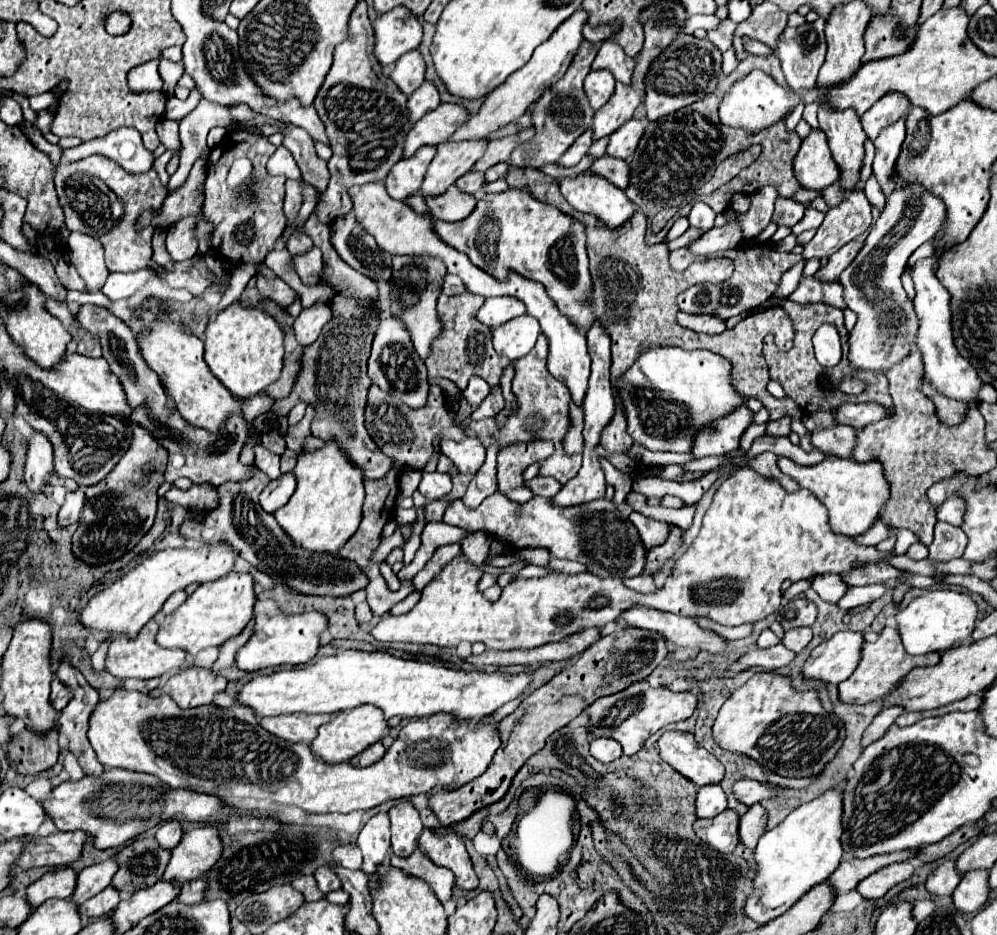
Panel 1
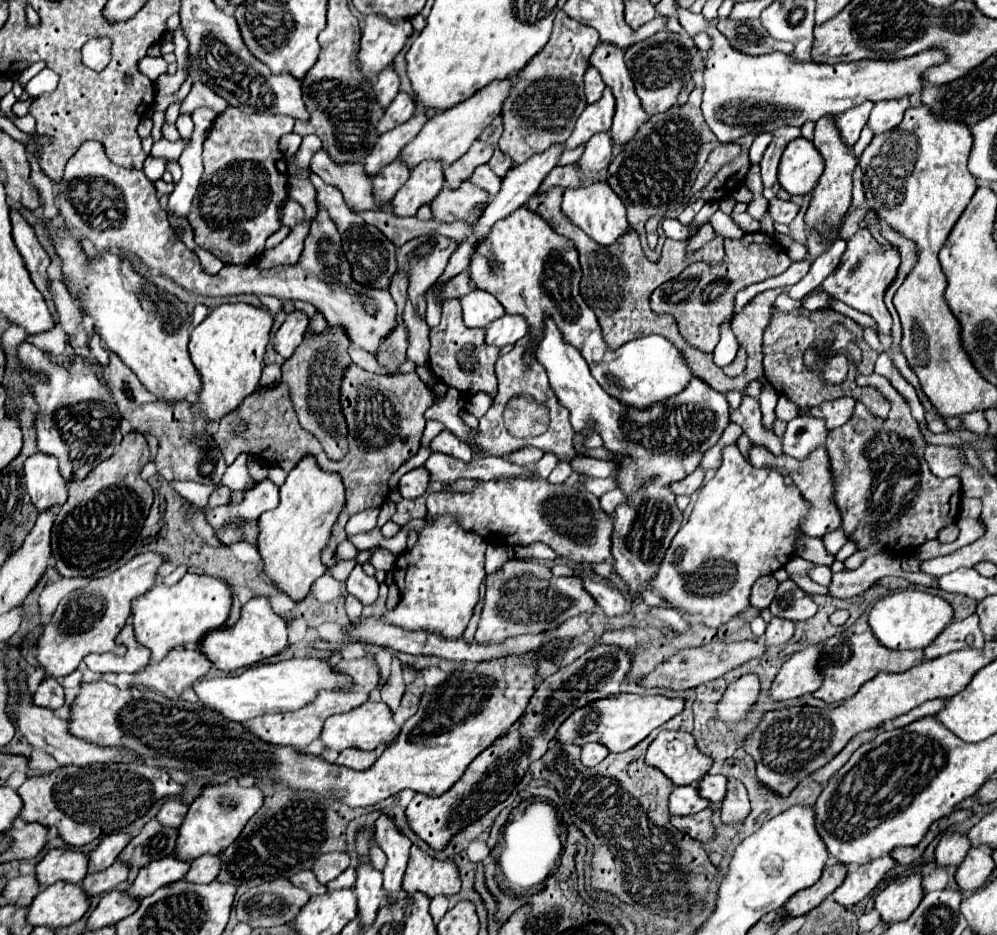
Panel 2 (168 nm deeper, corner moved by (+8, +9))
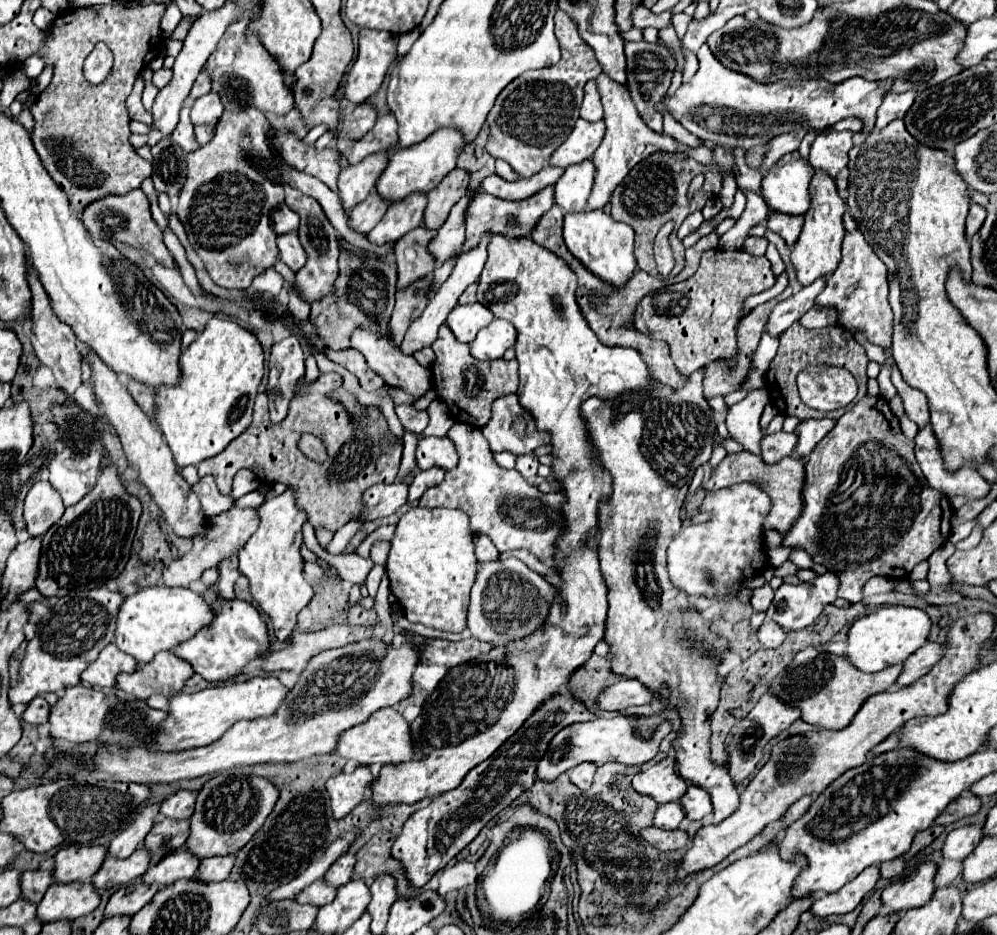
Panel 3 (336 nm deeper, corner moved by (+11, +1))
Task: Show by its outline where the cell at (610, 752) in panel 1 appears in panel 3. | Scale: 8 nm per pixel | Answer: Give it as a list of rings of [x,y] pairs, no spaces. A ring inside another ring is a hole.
[[[582,763],[576,765],[574,769],[570,769],[570,779],[574,785],[578,785],[580,789],[588,789],[592,785],[592,777],[596,773],[596,765],[594,763]]]

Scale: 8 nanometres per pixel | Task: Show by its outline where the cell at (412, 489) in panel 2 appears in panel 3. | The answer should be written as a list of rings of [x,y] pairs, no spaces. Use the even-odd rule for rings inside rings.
[[[398,481],[392,485],[374,485],[364,493],[366,511],[360,519],[372,521],[378,517],[388,517],[408,503],[408,483]]]

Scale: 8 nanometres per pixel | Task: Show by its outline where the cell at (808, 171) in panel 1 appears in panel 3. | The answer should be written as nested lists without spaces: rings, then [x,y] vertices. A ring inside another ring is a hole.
[[[798,151],[784,155],[762,181],[762,197],[770,211],[804,215],[808,209],[808,187],[814,177],[810,163]]]

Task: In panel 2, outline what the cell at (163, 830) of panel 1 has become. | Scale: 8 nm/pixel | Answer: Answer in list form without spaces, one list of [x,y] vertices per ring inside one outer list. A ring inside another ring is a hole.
[[[173,799],[173,801],[167,801],[159,809],[155,819],[161,821],[161,825],[165,825],[165,827],[179,827],[183,823],[183,817],[187,815],[187,809],[189,809],[189,803]]]

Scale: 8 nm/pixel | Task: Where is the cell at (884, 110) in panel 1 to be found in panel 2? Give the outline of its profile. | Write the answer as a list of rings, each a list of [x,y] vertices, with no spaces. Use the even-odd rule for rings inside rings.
[[[867,101],[867,103],[863,103],[863,105],[857,105],[857,107],[845,111],[841,117],[835,119],[835,127],[839,129],[841,139],[843,139],[849,147],[853,147],[855,141],[859,139],[859,133],[861,133],[861,129],[863,129],[863,125],[867,123],[871,109],[873,109],[873,103]]]

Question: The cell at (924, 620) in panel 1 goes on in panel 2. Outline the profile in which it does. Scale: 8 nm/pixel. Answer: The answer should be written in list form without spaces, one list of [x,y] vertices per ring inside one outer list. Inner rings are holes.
[[[915,589],[897,591],[893,595],[879,599],[867,617],[867,623],[875,639],[887,649],[909,649],[909,647],[925,649],[925,645],[929,645],[929,641],[933,641],[933,637],[937,637],[937,633],[941,633],[951,621],[953,609],[945,599]]]

